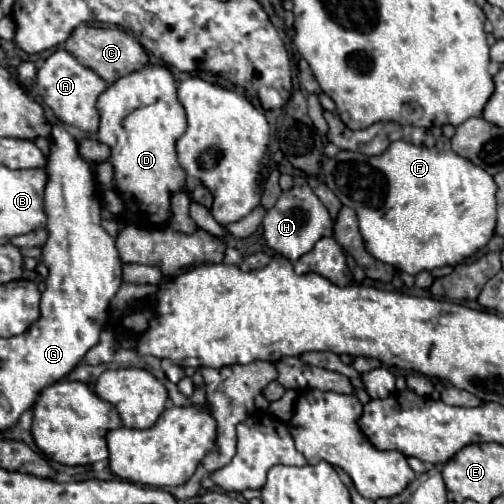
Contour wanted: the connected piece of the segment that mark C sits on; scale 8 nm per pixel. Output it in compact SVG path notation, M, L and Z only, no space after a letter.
M81 24L65 40L65 50L71 52L83 66L95 70L107 84L113 84L121 76L131 74L149 62L141 44L123 28L95 28L95 26Z

